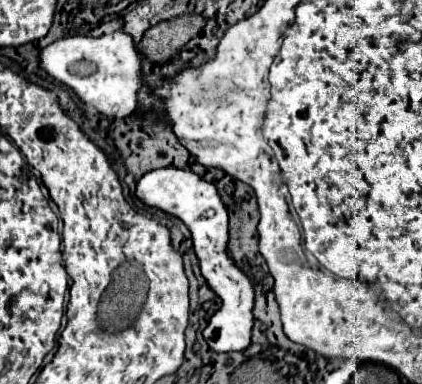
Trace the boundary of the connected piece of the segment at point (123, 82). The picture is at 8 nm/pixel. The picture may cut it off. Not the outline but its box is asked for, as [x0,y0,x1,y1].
[39,31,143,119]

